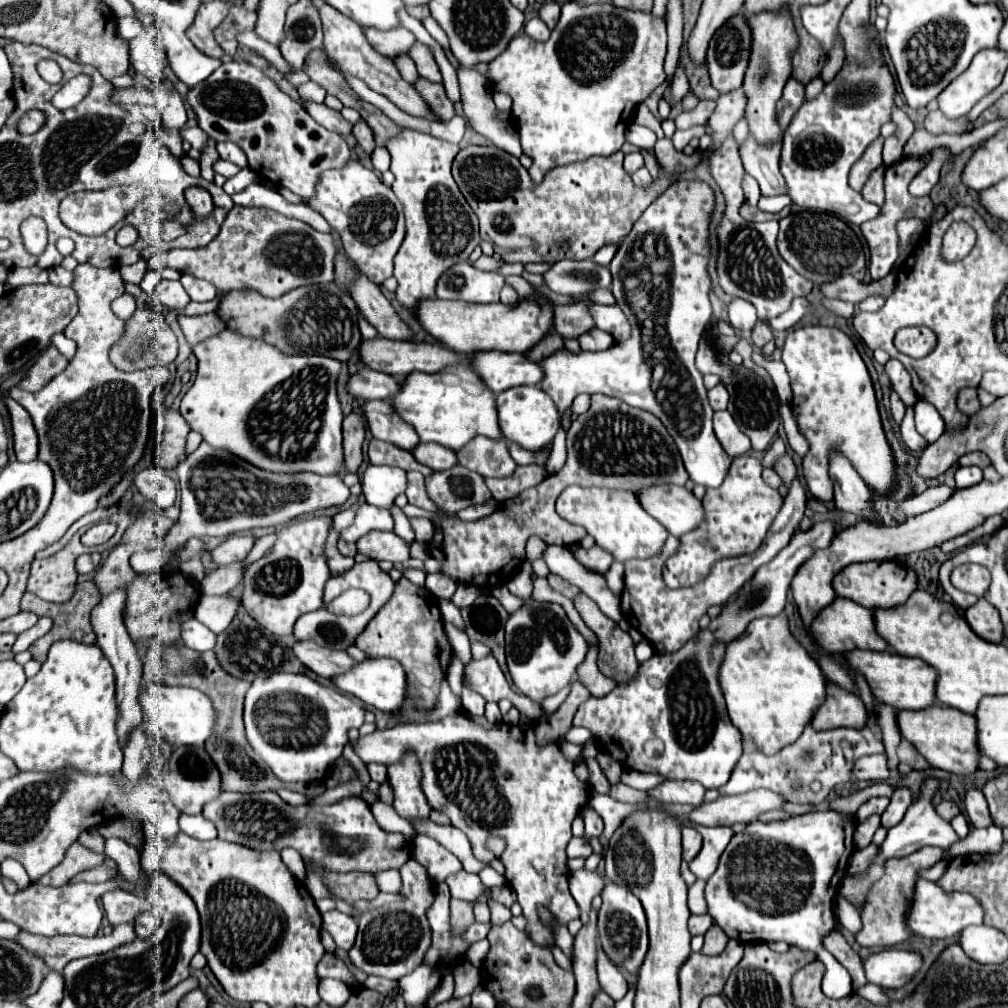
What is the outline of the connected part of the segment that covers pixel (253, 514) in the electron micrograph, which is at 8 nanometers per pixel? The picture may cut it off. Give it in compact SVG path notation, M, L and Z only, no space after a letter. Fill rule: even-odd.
M201 442L201 446L181 460L175 468L181 486L181 516L163 542L163 550L177 550L189 538L197 536L231 536L235 532L287 524L293 518L347 502L349 488L339 476L317 474L271 474Z

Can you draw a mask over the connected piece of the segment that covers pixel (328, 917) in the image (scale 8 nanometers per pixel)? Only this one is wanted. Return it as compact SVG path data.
M329 912L329 914L323 914L321 918L323 918L321 926L333 936L337 948L351 950L357 934L357 922L353 920L353 916L347 916L341 912Z

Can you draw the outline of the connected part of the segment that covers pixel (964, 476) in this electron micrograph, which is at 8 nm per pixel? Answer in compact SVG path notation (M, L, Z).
M969 466L969 468L959 468L955 472L955 482L959 488L967 488L973 484L979 484L983 480L983 472L977 466Z

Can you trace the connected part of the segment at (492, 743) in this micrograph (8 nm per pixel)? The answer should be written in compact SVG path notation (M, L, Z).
M467 712L447 716L437 722L423 722L423 724L397 724L385 730L375 730L367 736L359 736L351 742L355 754L365 762L377 764L395 764L401 762L405 754L415 754L423 778L421 790L429 802L429 806L437 812L449 816L451 824L461 828L471 846L473 856L481 862L491 862L495 856L485 848L485 838L491 834L505 836L507 850L499 856L505 864L507 882L517 894L517 902L523 906L523 916L529 920L527 936L539 944L549 946L555 944L551 932L539 922L537 906L545 906L561 924L567 924L573 918L579 918L579 906L569 892L569 866L565 846L571 840L571 822L589 802L591 788L587 782L581 782L573 774L573 762L569 762L557 744L537 746L535 744L535 728L533 726L507 726L505 722L487 722L485 716L471 716Z

